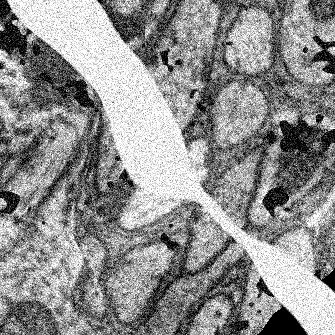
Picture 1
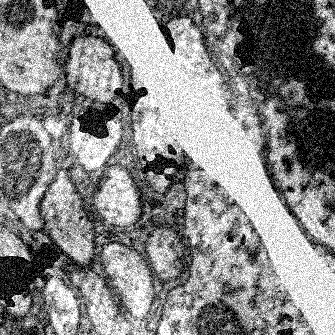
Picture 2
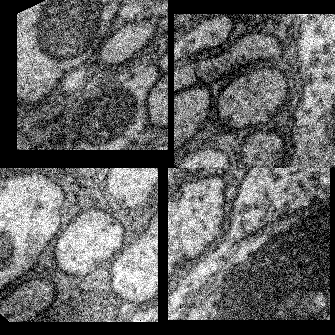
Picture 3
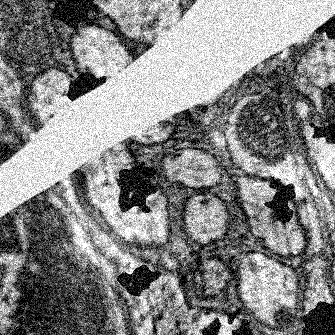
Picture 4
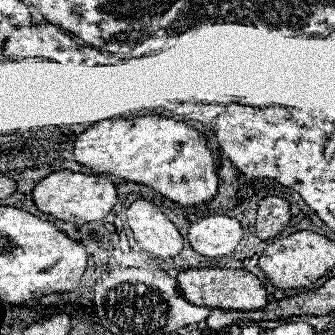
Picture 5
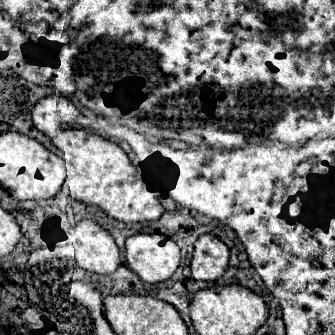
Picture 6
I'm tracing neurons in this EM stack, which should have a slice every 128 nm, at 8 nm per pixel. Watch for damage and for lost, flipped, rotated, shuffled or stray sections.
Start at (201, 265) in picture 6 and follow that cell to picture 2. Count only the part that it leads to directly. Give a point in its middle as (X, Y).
(164, 249)

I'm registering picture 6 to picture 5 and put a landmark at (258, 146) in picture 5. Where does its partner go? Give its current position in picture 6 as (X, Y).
(211, 192)

